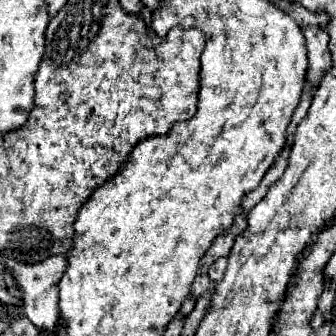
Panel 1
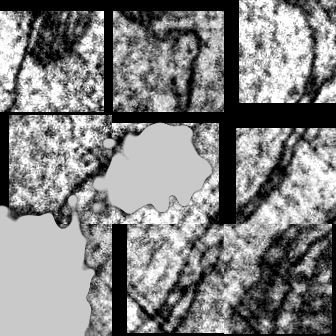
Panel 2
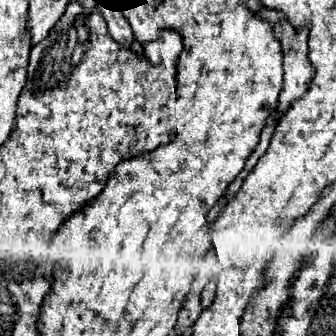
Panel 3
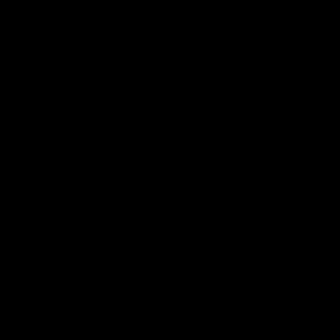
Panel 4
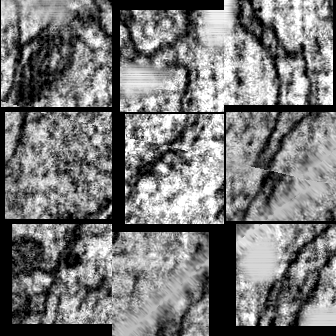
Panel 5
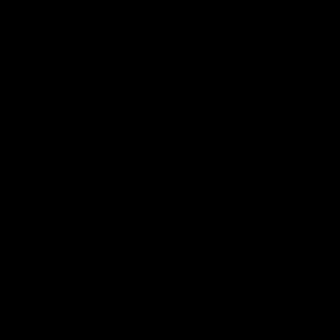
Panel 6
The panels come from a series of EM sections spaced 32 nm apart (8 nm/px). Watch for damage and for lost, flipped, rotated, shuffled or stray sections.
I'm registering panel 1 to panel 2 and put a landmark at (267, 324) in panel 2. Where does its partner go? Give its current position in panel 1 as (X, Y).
(298, 327)

